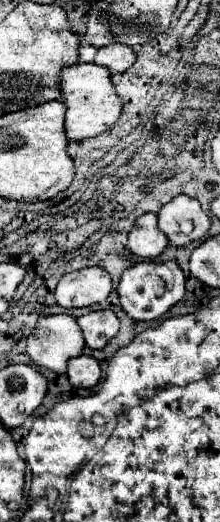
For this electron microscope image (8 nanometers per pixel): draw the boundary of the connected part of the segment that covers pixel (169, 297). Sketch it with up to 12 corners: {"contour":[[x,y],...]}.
{"contour":[[176,262],[122,272],[118,296],[132,320],[156,320],[184,298]]}

